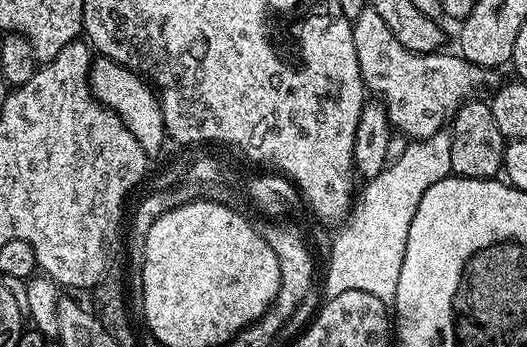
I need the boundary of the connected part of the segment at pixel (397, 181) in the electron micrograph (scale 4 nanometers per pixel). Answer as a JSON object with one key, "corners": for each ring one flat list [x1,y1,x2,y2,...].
{"corners":[[441,130,428,139,407,144,397,160,395,157,375,178,365,183,361,202,359,199,348,220,338,230,341,231,332,244,324,280,327,297,362,290,386,305,395,303,410,223,426,190,451,175,449,131]]}

